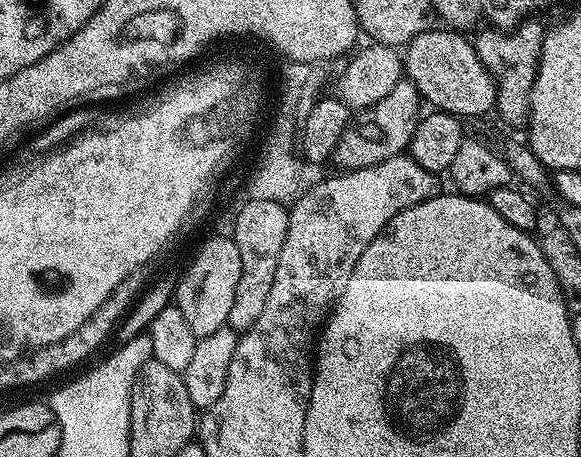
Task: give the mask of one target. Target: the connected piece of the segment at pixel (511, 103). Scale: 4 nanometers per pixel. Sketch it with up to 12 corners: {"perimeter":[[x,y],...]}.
{"perimeter":[[531,16],[472,38],[496,114],[525,127],[544,26]]}

